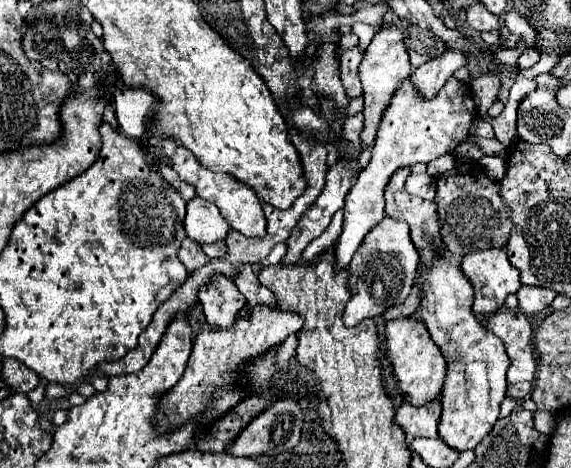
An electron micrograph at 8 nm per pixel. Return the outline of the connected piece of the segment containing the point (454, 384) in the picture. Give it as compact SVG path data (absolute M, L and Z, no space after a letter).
M438 256L430 268L418 268L416 284L420 288L420 320L430 332L446 360L446 378L440 392L442 416L438 424L440 438L454 450L476 448L498 420L500 404L506 396L508 356L500 338L488 332L472 312L472 284L446 256Z

